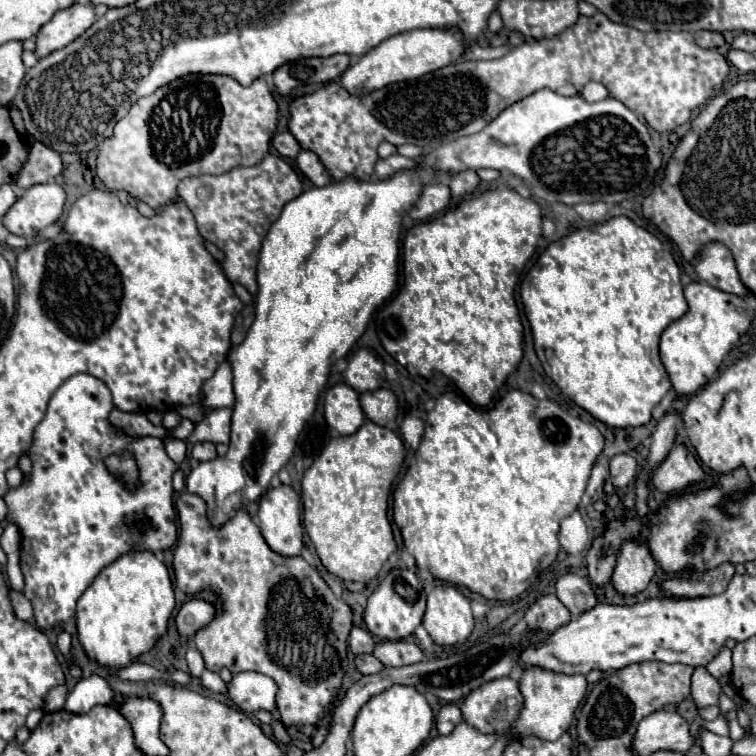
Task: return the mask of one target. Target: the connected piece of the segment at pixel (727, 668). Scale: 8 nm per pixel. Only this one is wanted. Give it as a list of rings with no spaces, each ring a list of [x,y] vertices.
[[[723,648],[719,652],[719,656],[707,664],[707,672],[713,678],[721,678],[721,676],[729,674],[731,672],[731,650],[729,648]]]

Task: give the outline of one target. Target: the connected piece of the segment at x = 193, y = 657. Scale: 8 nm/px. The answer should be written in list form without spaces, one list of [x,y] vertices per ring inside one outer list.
[[[193,646],[187,650],[187,666],[189,666],[189,672],[191,672],[193,678],[199,678],[203,674],[203,670],[205,670],[203,658],[201,658],[201,654]]]

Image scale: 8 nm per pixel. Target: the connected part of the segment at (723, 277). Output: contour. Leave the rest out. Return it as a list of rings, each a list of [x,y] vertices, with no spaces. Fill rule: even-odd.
[[[709,242],[703,246],[701,256],[695,264],[695,272],[701,280],[705,280],[717,290],[723,290],[741,298],[751,296],[751,292],[745,288],[745,284],[741,282],[735,270],[731,252],[719,242]]]

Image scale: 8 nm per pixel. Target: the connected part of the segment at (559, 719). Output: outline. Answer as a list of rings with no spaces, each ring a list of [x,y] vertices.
[[[523,668],[523,676],[519,680],[521,694],[525,698],[523,710],[519,720],[513,724],[513,732],[517,736],[539,736],[543,740],[557,740],[561,734],[565,734],[573,722],[573,714],[577,706],[583,702],[587,694],[588,682],[585,676],[575,674],[555,674],[541,668]]]

